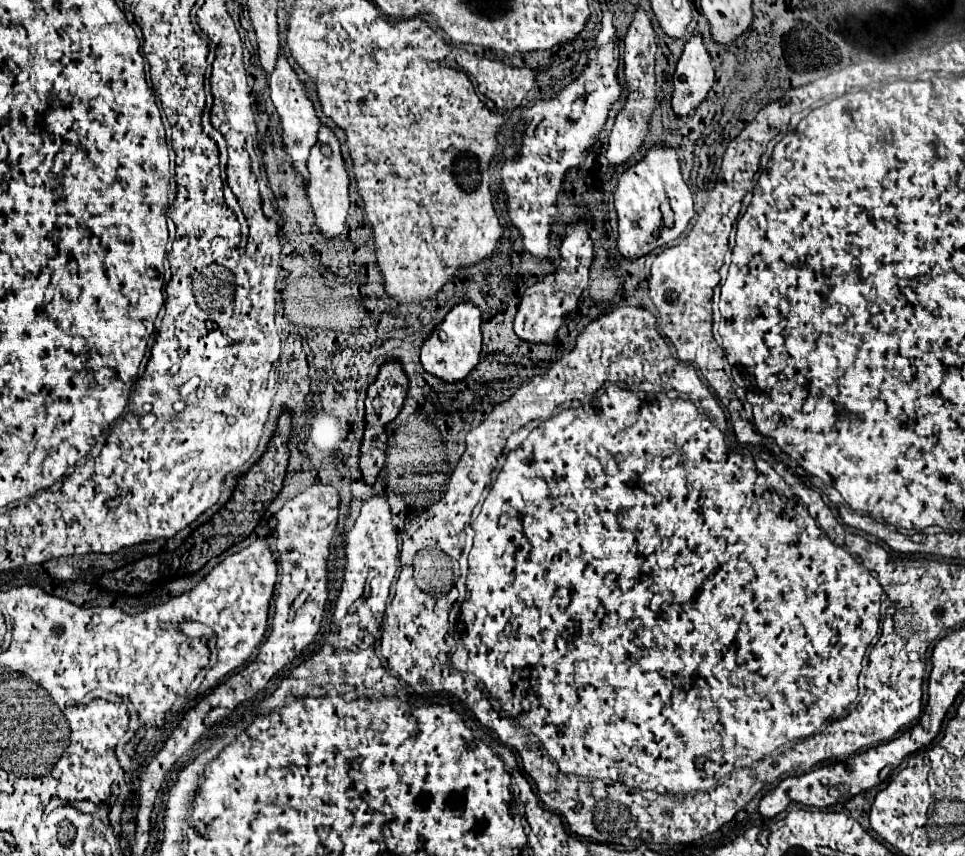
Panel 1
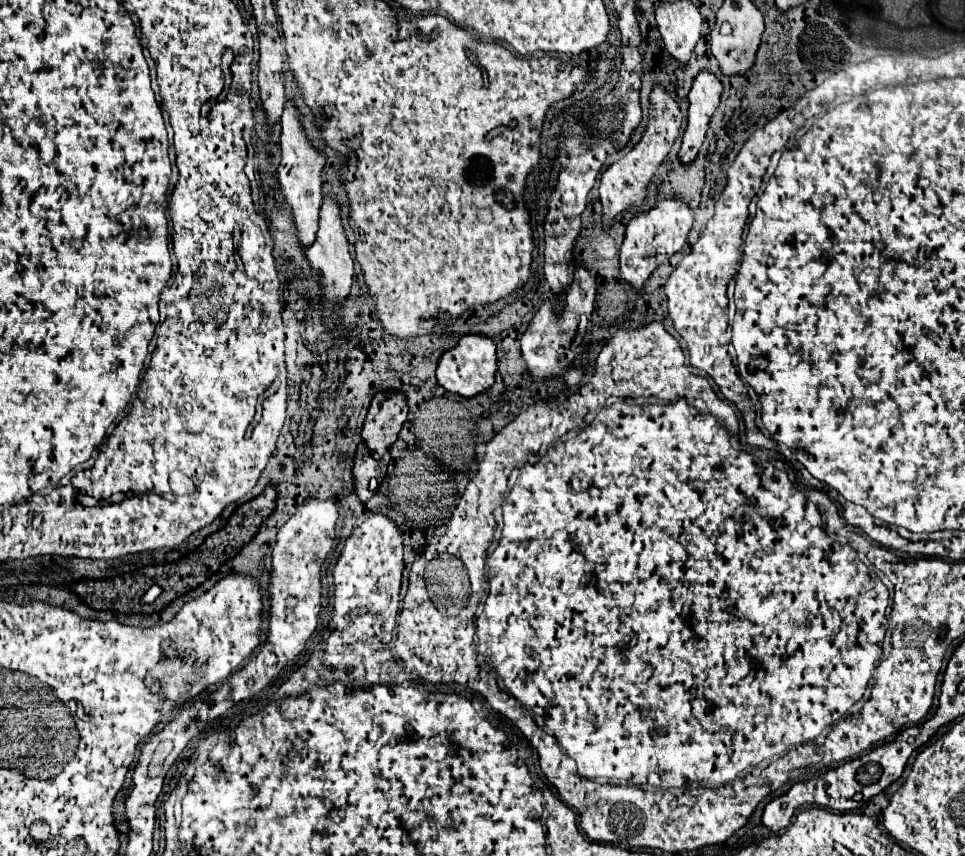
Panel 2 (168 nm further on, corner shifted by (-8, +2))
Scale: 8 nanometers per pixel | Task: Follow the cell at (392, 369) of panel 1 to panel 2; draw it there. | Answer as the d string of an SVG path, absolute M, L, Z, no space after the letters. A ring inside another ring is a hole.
M384 391L372 399L370 409L372 413L366 415L362 427L362 441L370 453L376 449L390 449L408 415L406 399L400 391Z

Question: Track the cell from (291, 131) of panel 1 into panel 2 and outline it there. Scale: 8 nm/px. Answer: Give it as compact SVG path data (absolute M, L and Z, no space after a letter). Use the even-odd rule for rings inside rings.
M292 101L286 103L284 107L284 117L282 117L282 137L280 137L280 147L282 147L282 161L278 165L278 183L282 189L282 195L286 197L290 209L292 209L292 219L296 223L296 237L300 241L302 249L308 249L316 241L318 233L318 213L322 205L322 169L324 169L324 155L312 147L312 143L306 139L306 133L302 131L302 123L298 117L298 109L294 107Z

